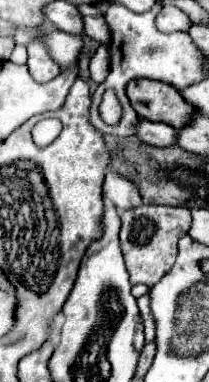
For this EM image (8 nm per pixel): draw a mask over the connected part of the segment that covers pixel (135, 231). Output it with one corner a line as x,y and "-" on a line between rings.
143,204
133,210
125,210
121,220
121,252
125,256
131,284
155,284
175,262
177,242
191,226
191,212
187,208

